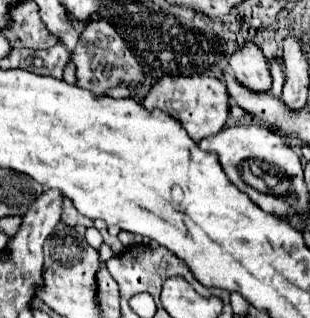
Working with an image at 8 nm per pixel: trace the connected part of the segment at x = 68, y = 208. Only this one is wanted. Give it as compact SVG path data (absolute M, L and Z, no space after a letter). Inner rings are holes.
M64 198L64 206L62 206L62 222L68 224L68 226L82 224L86 228L90 228L94 224L90 218L86 218L78 210L74 210L74 204L70 204L70 200L66 200L66 198Z

